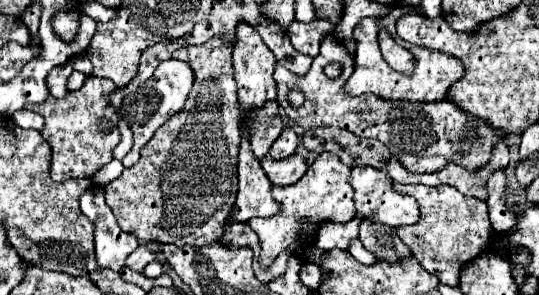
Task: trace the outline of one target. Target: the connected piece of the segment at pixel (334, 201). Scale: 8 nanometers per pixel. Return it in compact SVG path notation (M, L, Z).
M322 153L308 169L308 173L294 185L286 187L272 187L272 197L280 203L280 211L266 219L250 219L246 221L250 229L260 237L260 267L266 271L272 261L282 253L290 251L296 257L304 261L304 255L314 247L312 229L318 223L348 223L356 215L354 207L354 189L348 183L350 169L334 155L334 153Z

